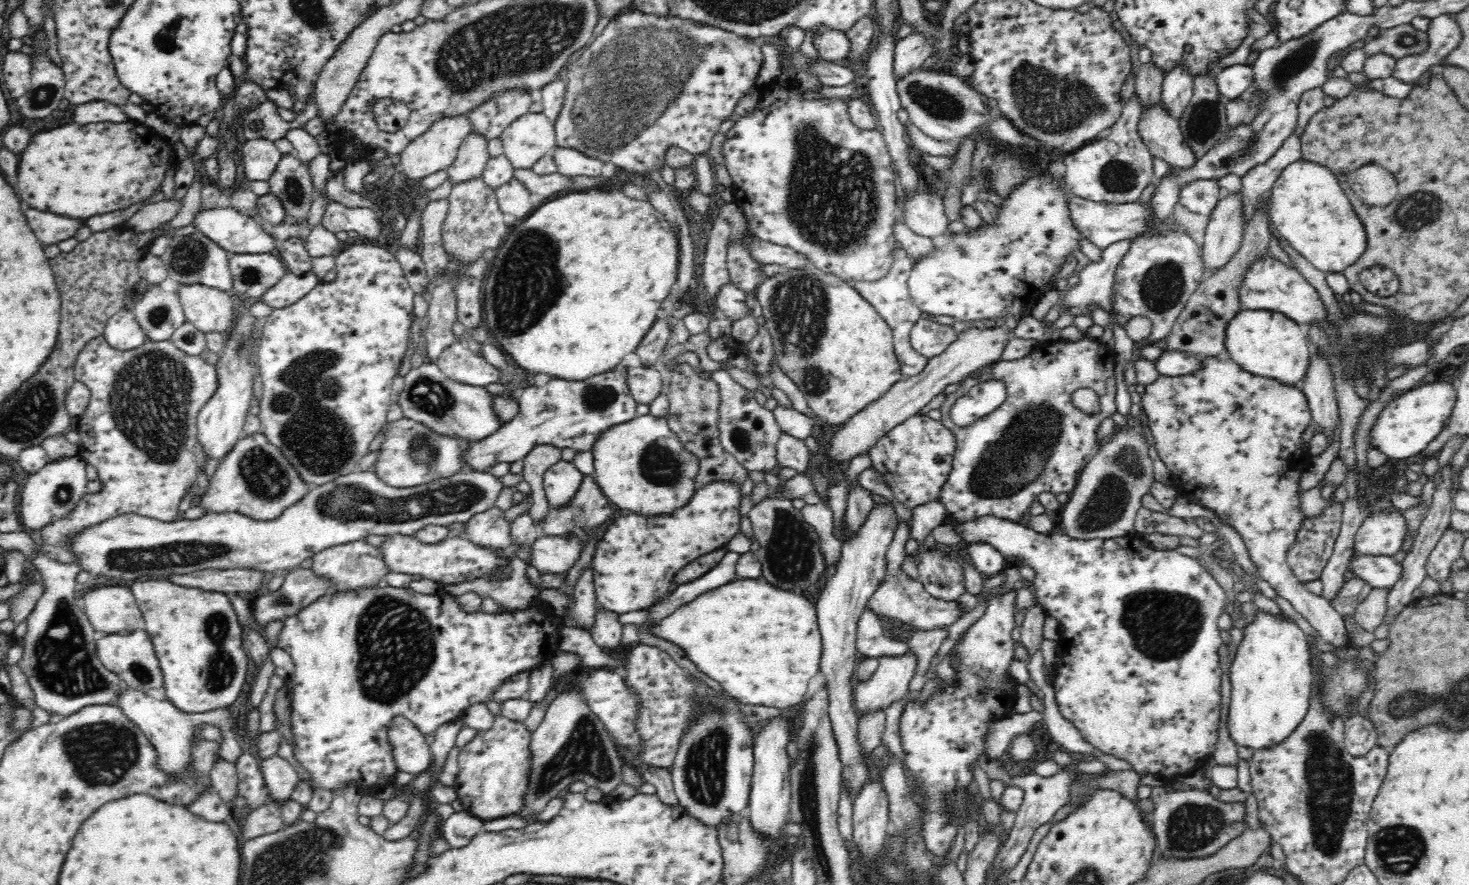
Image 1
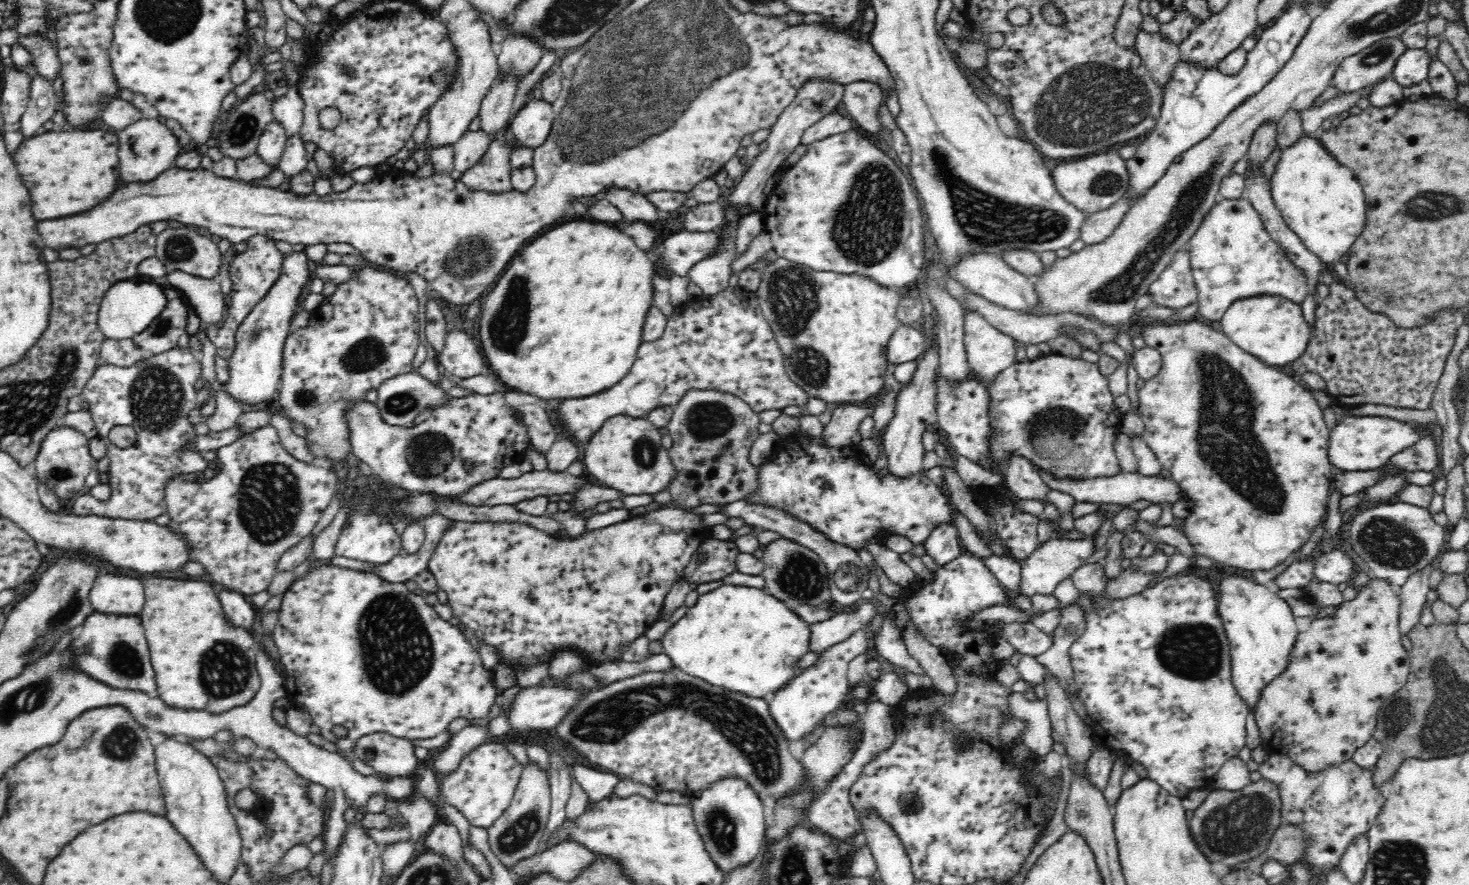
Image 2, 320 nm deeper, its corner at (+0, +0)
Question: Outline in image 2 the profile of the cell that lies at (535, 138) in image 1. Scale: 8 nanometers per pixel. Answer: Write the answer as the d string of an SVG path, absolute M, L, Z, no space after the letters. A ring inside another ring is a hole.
M533 98L518 110L508 127L518 144L535 149L546 142L553 120L552 105Z

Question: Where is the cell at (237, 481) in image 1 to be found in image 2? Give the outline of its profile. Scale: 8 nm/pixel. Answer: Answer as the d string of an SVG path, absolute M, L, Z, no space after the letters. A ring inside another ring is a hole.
M269 424L215 451L218 470L211 480L198 482L179 475L167 484L168 527L188 537L192 546L192 560L202 564L216 583L247 596L258 594L270 586L277 573L276 561L281 554L306 536L311 536L314 526L332 500L338 475L321 463L296 459L284 447L276 428Z

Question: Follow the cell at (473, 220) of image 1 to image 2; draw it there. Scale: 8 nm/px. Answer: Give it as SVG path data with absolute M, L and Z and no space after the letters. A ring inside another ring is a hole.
M506 141L491 142L482 158L462 173L461 181L466 188L503 195L513 190L510 182L509 154L512 148Z

